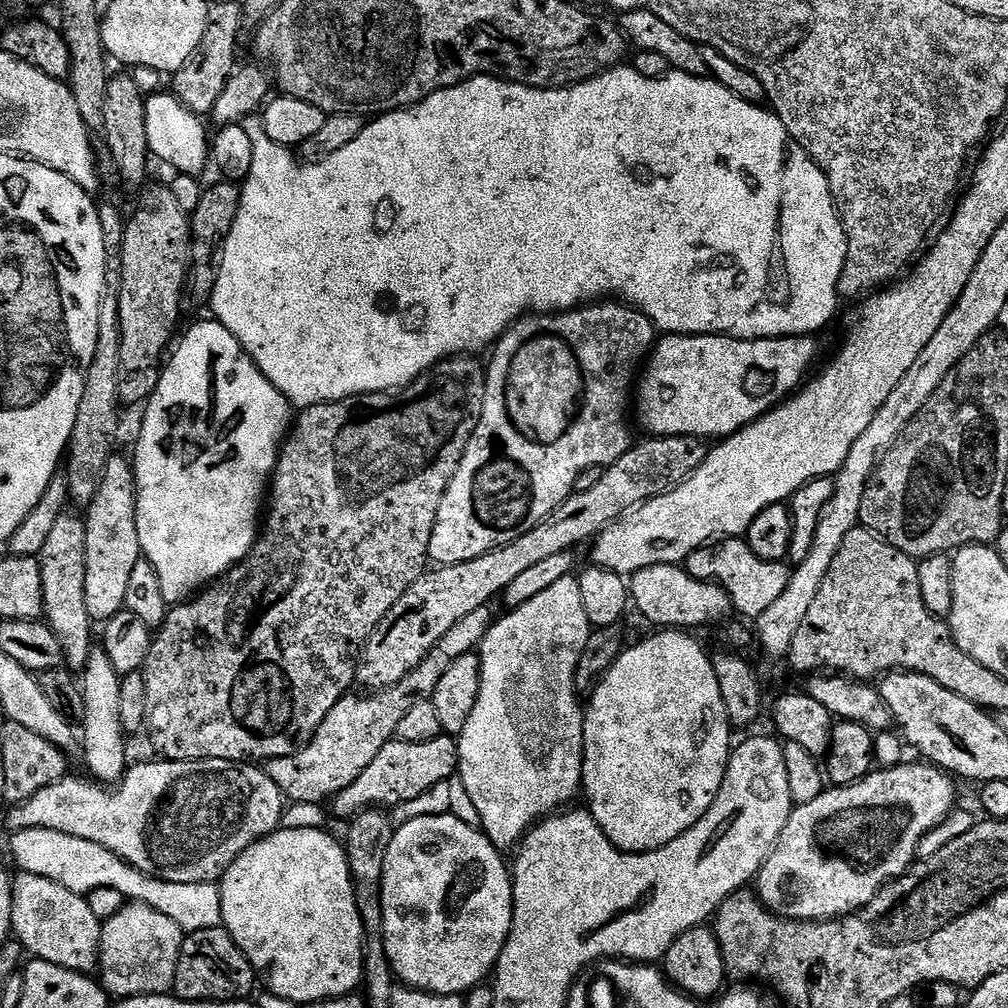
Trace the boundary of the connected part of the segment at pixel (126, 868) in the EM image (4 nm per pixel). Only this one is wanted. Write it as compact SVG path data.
M22 830L12 832L12 856L21 872L50 878L71 892L87 894L99 887L112 887L121 891L129 901L149 904L154 910L174 918L185 934L197 928L219 928L223 925L222 898L219 883L166 882L155 876L147 876L118 858L110 850L90 842L86 838L74 838L70 834L58 834L58 830Z

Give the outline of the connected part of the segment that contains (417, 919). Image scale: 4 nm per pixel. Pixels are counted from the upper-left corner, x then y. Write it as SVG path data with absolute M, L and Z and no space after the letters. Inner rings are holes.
M427 816L414 818L414 822L406 822L406 826L396 828L392 833L390 850L386 850L386 866L382 874L382 918L384 919L384 945L388 961L401 985L417 988L419 992L433 992L435 996L458 996L483 985L484 980L493 975L498 958L502 954L502 946L506 946L506 938L510 934L510 926L514 918L514 890L512 889L512 873L509 865L504 864L501 849L495 848L480 828L462 822L457 816Z

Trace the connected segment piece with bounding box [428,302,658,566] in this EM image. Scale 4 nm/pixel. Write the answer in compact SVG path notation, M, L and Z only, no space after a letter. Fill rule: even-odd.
M589 302L572 309L571 312L522 316L511 328L518 332L514 334L514 338L526 336L520 332L534 332L536 338L556 340L568 350L578 372L576 402L572 414L566 420L566 426L558 436L550 440L538 438L538 446L522 444L518 434L512 432L508 418L504 416L500 390L500 380L504 376L504 368L510 356L512 336L507 331L496 341L490 352L492 361L487 361L486 364L486 398L482 402L482 418L442 498L442 506L434 522L434 534L430 534L428 559L436 566L470 562L470 558L478 558L490 550L506 546L514 542L514 538L522 538L522 534L534 530L534 526L542 523L567 496L572 495L578 482L578 474L582 474L582 470L604 468L613 464L615 460L622 458L622 454L626 454L634 443L632 432L628 429L628 395L631 392L633 395L634 381L642 365L649 359L658 339L658 329L649 316L624 302Z

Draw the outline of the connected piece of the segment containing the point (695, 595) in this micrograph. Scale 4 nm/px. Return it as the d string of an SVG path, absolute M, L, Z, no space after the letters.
M675 564L646 566L630 578L630 600L652 624L664 630L696 630L703 624L716 624L733 615L732 599L721 584L699 580Z

